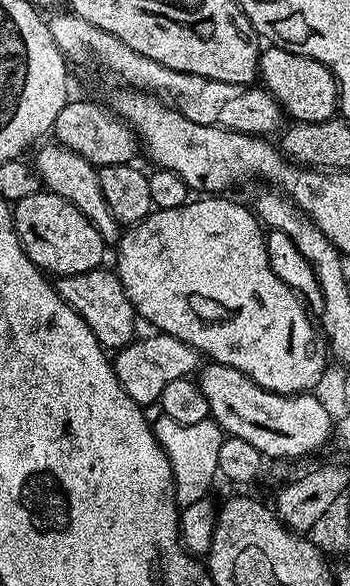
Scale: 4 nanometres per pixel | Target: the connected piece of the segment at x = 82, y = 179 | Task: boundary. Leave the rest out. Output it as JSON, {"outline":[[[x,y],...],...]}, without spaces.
{"outline":[[[49,142],[43,148],[36,149],[35,172],[42,185],[53,194],[60,195],[63,199],[73,203],[82,214],[94,224],[101,232],[103,243],[106,247],[115,248],[119,245],[122,227],[109,212],[108,202],[101,192],[98,169],[93,167],[87,160],[77,156],[71,149],[66,149],[56,142]]]}

